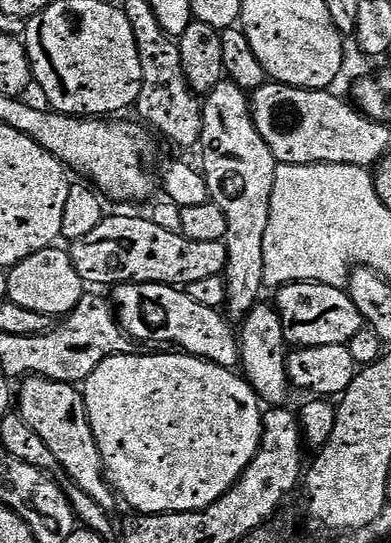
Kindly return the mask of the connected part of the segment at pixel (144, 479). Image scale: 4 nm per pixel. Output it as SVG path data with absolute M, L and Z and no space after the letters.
M137 351L127 354L115 354L105 358L83 382L83 396L87 415L91 423L91 431L95 435L95 443L99 447L101 462L105 468L105 479L113 486L114 493L122 502L137 509L138 514L150 513L190 513L196 509L206 510L210 505L221 500L221 496L236 484L243 475L245 468L256 457L260 447L262 434L263 402L256 391L249 386L248 381L240 372L224 369L214 361L205 361L202 357L193 357L184 351L145 351L140 357Z

